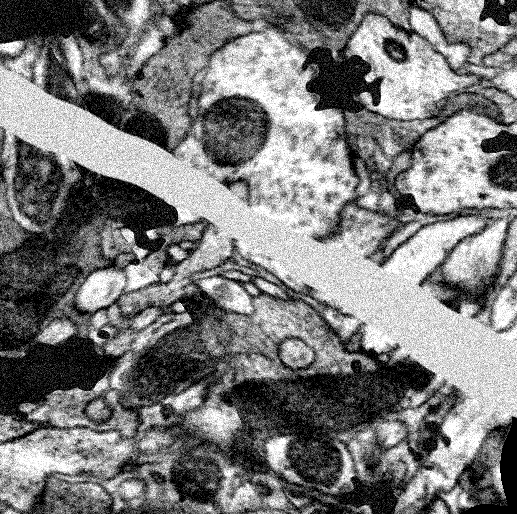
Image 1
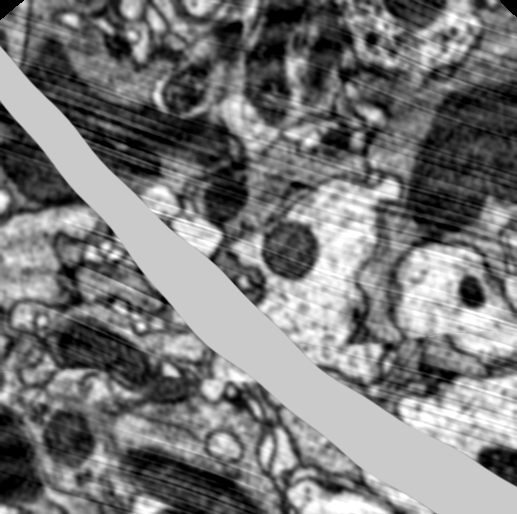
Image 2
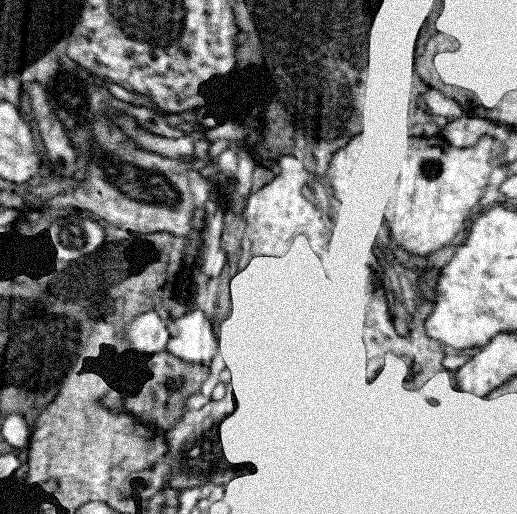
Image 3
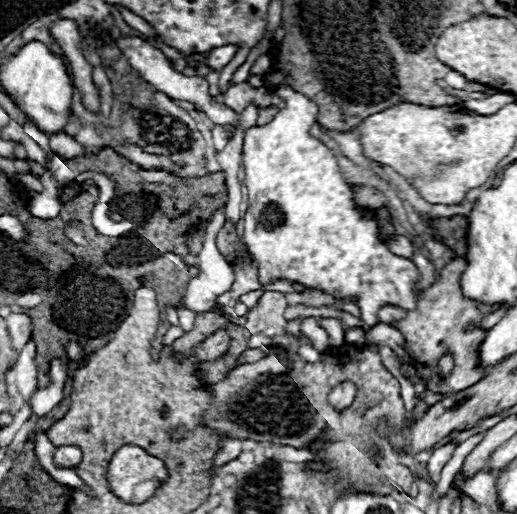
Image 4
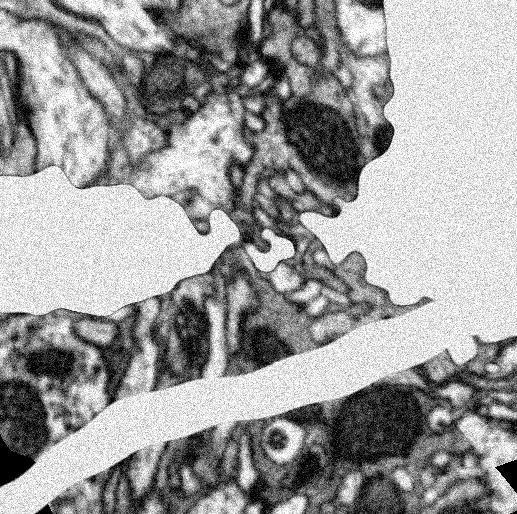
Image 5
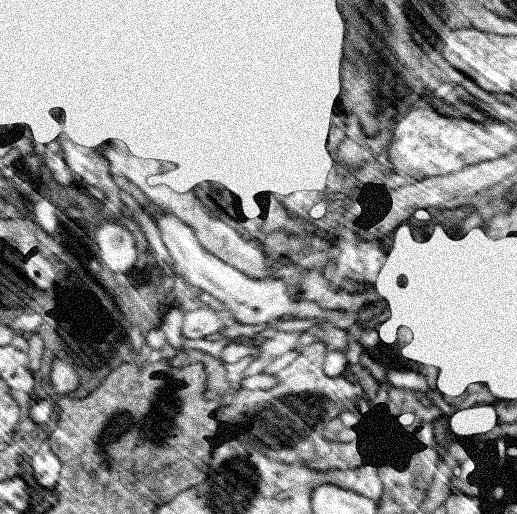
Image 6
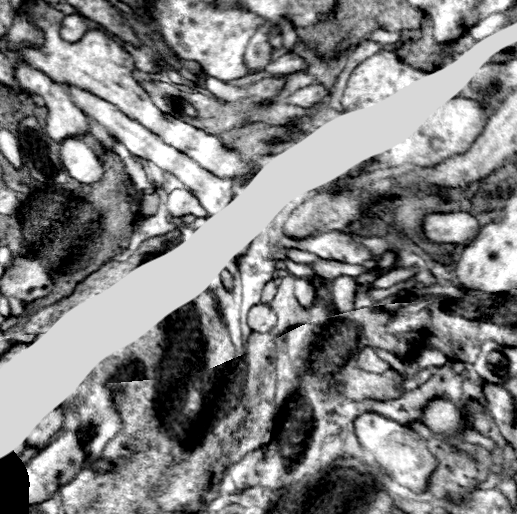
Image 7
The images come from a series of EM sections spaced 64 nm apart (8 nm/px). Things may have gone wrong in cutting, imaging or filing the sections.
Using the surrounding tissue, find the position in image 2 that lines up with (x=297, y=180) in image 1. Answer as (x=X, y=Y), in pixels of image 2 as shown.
(x=300, y=331)

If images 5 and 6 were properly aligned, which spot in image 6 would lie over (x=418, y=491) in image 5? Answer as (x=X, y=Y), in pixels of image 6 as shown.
(x=12, y=332)

